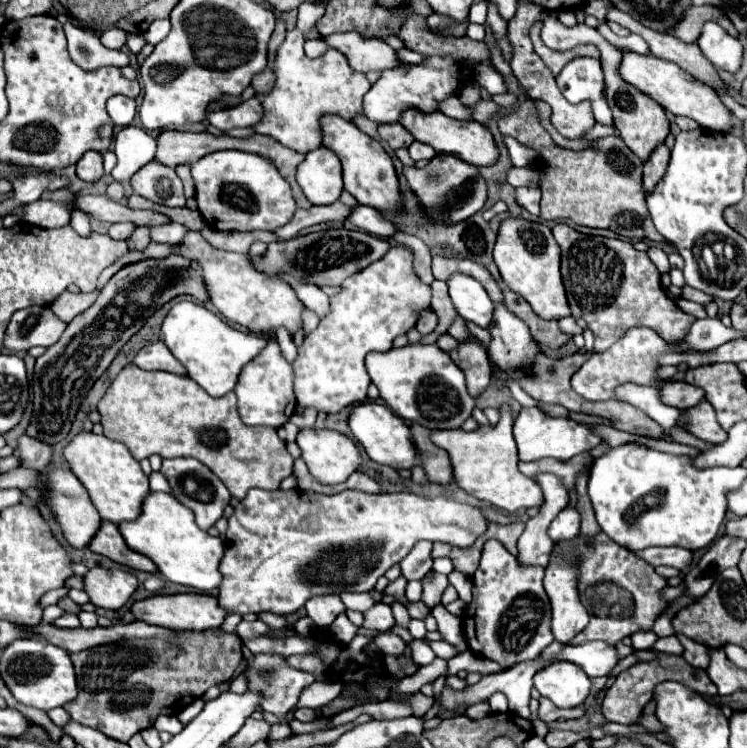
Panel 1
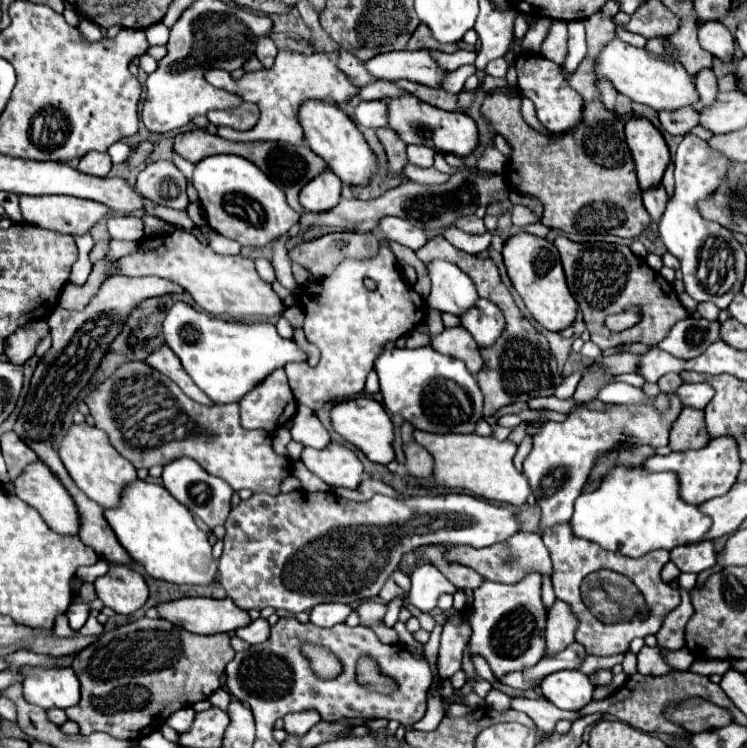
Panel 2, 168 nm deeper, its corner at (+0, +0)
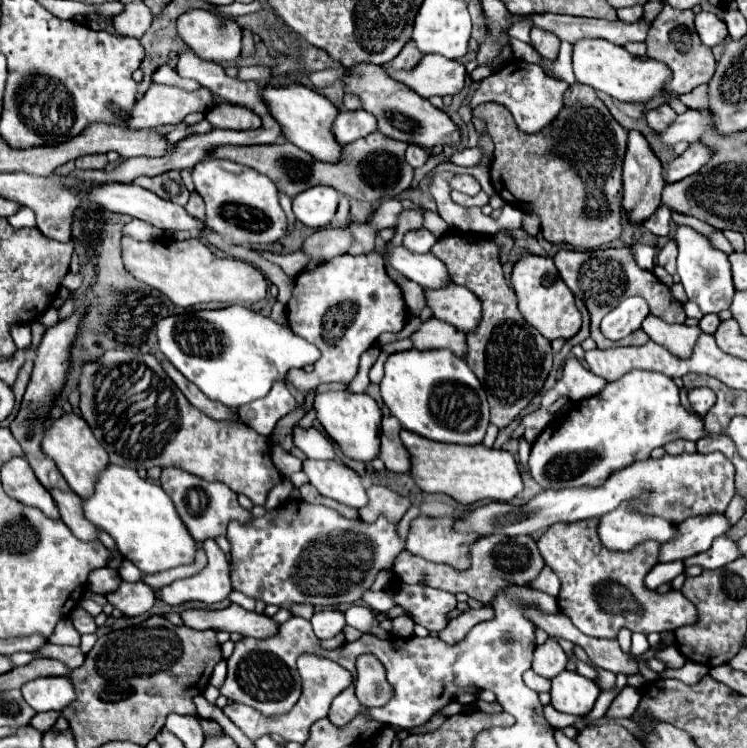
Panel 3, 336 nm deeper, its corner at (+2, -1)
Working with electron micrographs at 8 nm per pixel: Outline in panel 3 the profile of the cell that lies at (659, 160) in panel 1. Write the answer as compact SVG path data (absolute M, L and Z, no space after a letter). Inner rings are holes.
M661 204L657 208L657 212L643 222L643 226L649 232L653 232L655 236L667 236L669 234L669 222L671 222L671 212Z

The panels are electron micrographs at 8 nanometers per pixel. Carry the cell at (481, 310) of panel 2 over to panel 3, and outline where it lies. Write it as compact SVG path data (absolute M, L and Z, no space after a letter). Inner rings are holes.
M451 284L441 290L425 290L425 296L435 318L465 334L477 330L477 324L481 322L481 302L471 290Z

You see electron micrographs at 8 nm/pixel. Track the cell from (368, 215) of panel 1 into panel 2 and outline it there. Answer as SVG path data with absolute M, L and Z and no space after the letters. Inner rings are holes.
M387 217L381 223L381 231L387 239L397 241L403 247L409 247L413 251L421 249L427 243L427 233L411 223L407 223L405 219L395 219L395 217Z

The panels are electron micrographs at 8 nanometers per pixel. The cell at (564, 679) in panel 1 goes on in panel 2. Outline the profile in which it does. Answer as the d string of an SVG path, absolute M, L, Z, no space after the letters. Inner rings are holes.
M581 671L551 673L541 681L543 697L565 711L579 711L593 699L595 687Z

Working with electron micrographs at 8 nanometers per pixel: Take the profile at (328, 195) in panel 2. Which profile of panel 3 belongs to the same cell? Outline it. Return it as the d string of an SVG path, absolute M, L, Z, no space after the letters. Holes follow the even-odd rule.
M313 186L293 198L293 212L299 222L317 228L327 226L337 210L339 192L329 186Z

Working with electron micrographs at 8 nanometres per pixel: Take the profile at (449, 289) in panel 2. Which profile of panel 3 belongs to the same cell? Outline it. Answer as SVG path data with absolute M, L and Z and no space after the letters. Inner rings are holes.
M397 246L389 254L389 264L409 280L417 282L421 288L445 288L445 284L453 284L445 264L441 264L441 260L433 258L429 252L413 254L403 246Z

